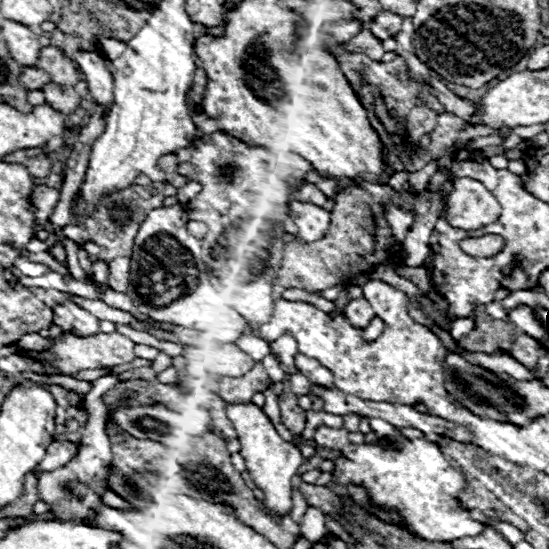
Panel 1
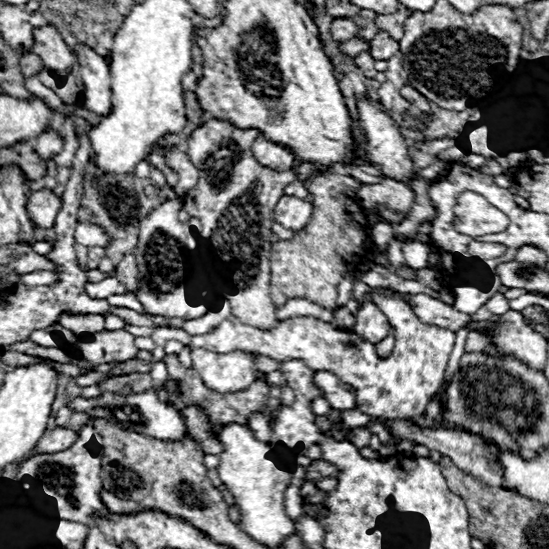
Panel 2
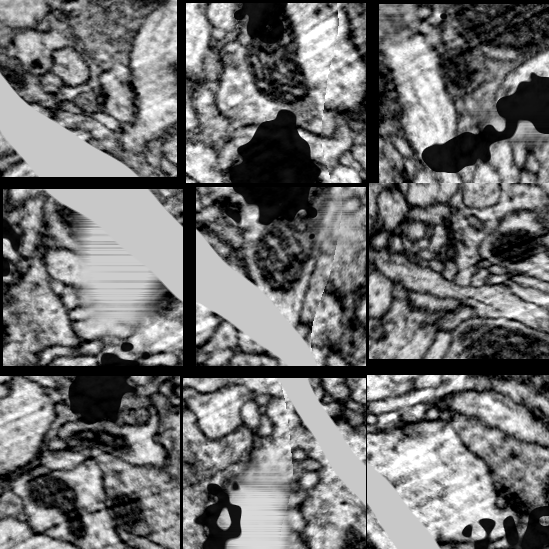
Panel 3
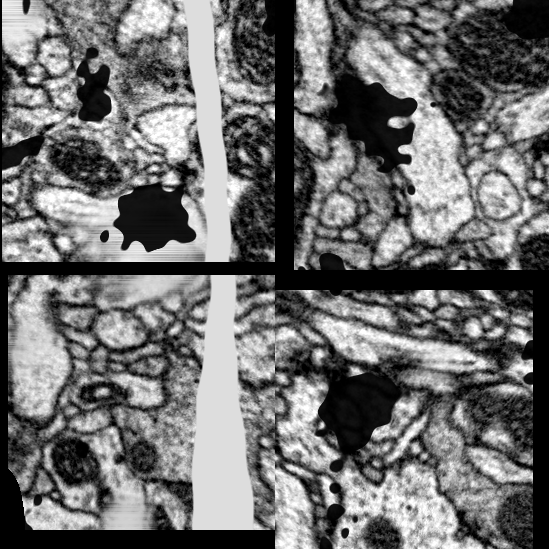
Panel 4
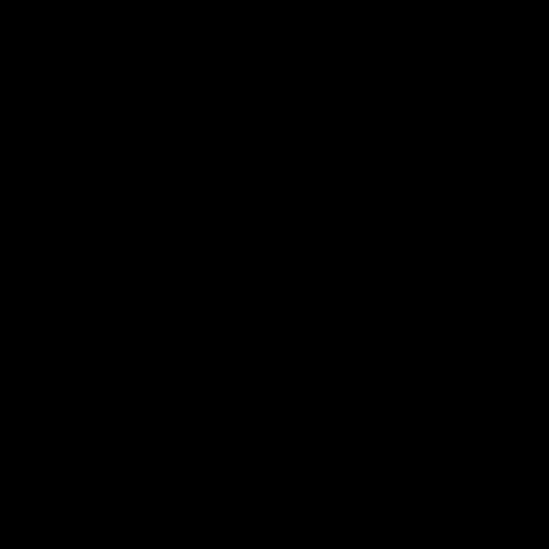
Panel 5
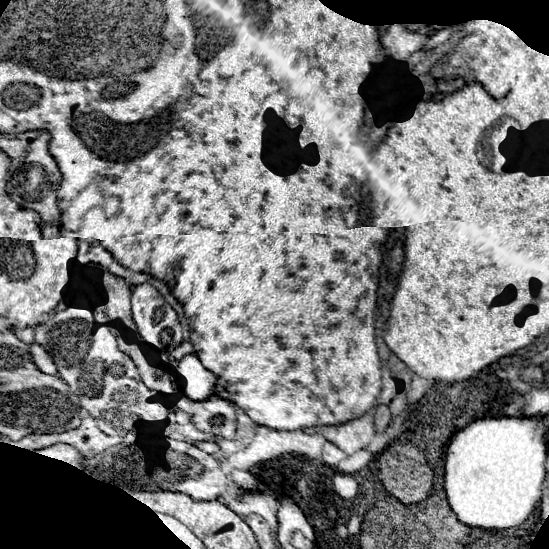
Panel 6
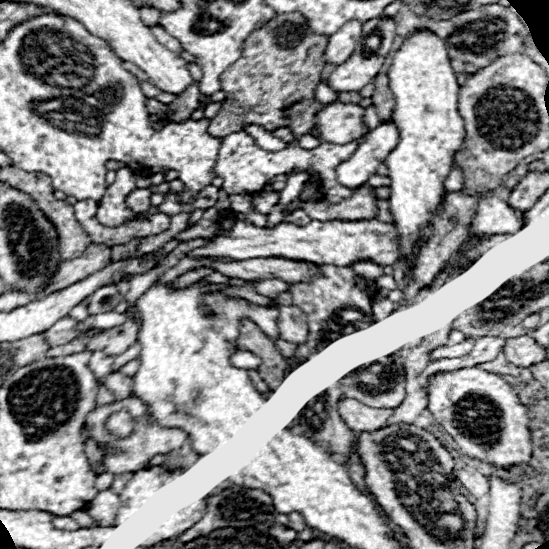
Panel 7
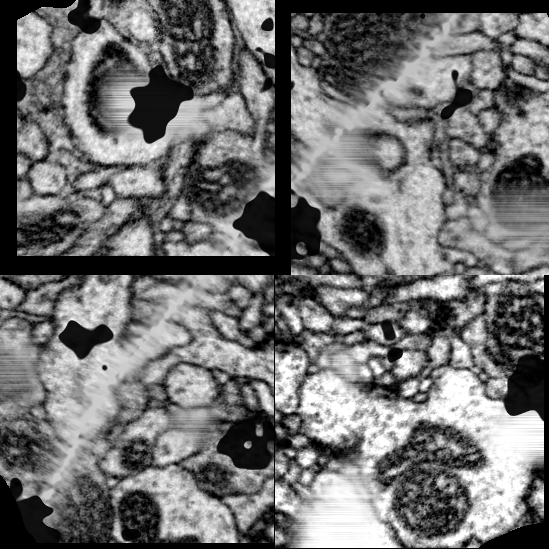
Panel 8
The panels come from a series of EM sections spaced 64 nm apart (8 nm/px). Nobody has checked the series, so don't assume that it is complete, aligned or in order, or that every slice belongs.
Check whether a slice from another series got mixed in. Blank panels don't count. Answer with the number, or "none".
6

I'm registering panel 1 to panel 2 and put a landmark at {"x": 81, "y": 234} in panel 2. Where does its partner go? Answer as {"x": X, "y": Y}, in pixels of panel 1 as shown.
{"x": 75, "y": 232}

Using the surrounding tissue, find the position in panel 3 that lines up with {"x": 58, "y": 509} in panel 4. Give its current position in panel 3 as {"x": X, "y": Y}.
{"x": 20, "y": 532}

